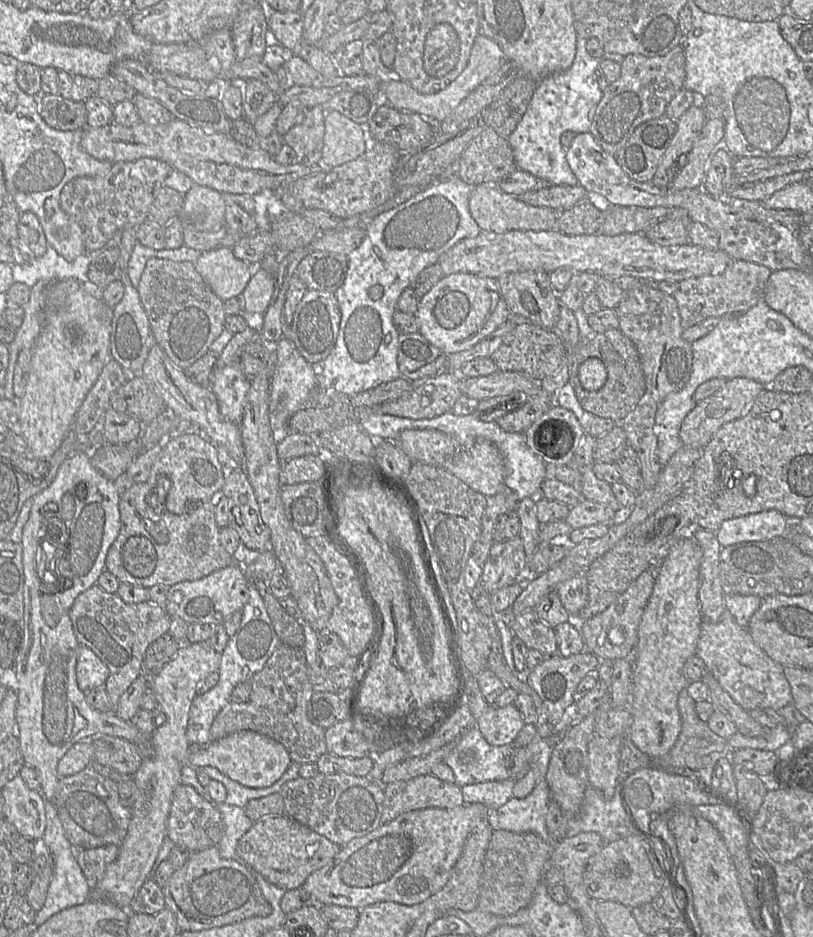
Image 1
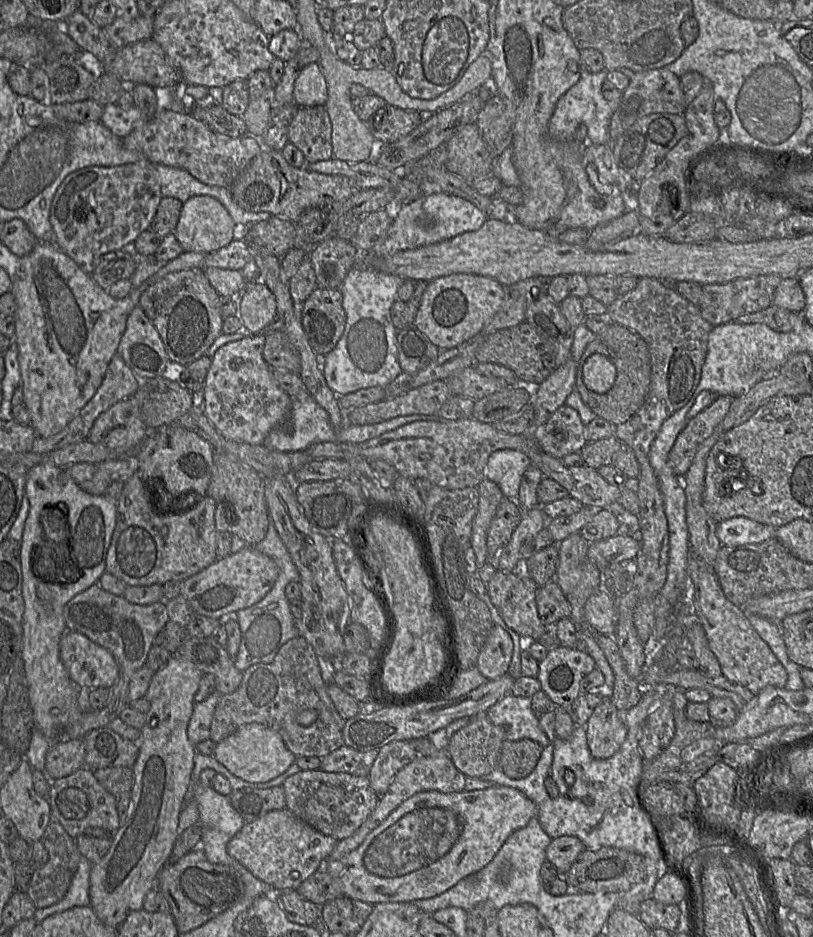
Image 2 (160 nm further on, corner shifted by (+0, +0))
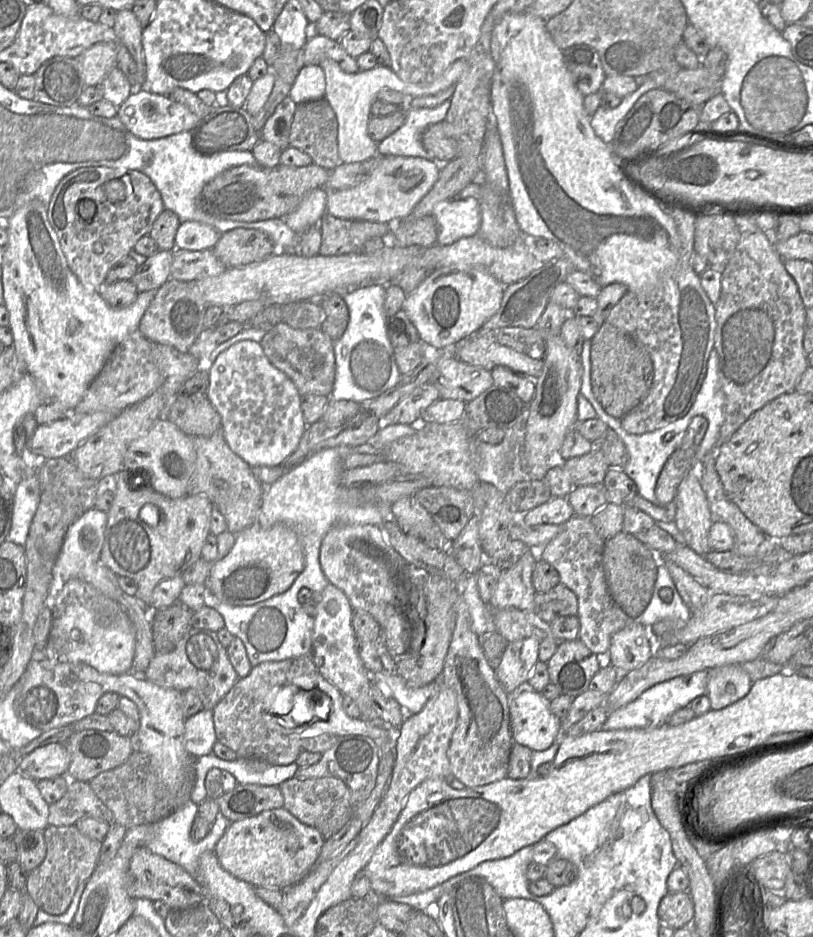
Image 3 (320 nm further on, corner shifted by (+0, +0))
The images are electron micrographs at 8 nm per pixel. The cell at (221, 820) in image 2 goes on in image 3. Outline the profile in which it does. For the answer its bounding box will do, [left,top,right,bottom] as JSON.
[145,800,230,876]

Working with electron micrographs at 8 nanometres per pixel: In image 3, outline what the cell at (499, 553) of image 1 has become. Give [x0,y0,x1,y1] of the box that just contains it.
[518,497,574,526]

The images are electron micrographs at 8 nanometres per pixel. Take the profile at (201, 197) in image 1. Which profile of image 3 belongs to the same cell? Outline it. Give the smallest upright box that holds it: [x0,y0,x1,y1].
[175,221,221,251]

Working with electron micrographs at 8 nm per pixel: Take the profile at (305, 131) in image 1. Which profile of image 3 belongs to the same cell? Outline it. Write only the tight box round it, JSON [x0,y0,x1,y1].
[289,97,340,172]

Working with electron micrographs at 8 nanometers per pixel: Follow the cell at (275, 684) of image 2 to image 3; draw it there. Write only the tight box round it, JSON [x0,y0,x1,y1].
[213,655,343,766]

